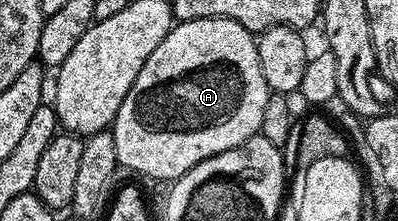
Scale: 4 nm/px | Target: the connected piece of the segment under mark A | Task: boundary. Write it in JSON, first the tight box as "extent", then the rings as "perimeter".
{"extent":[113,18,268,182],"perimeter":[[[229,18],[176,23],[161,46],[149,54],[145,66],[141,66],[137,82],[133,82],[115,115],[113,131],[120,165],[155,180],[174,182],[193,170],[193,166],[205,162],[205,158],[233,150],[256,135],[268,95],[265,74],[261,74],[259,46],[256,37],[245,26]]]}

